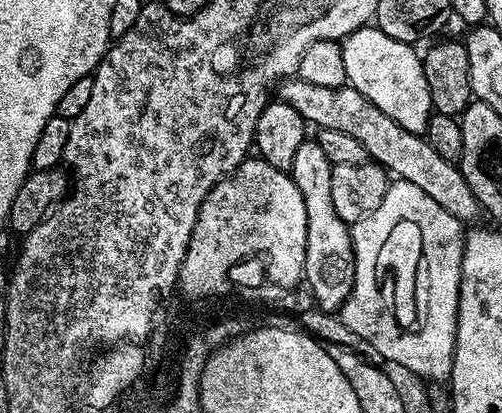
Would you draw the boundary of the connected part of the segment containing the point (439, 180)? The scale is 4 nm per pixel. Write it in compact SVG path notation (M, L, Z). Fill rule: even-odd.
M294 76L284 79L276 87L275 94L280 101L291 104L291 108L295 108L295 112L299 112L299 116L303 116L310 127L345 132L355 137L366 155L378 166L402 182L423 188L423 192L427 192L427 196L431 196L439 208L447 208L447 212L451 212L451 216L458 218L462 224L469 224L476 214L482 213L481 205L462 176L458 163L443 160L443 156L431 148L425 137L407 132L407 128L391 120L387 112L375 108L375 104L353 86L346 84L339 88L323 88L320 84L309 84L300 76Z

